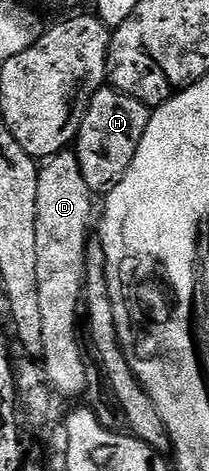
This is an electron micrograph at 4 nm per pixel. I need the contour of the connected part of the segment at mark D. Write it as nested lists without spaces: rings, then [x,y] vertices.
[[[73,150],[57,152],[54,156],[48,157],[40,165],[39,168],[39,202],[37,203],[38,222],[35,224],[36,235],[36,277],[39,282],[39,301],[40,309],[43,310],[43,342],[45,343],[45,355],[43,357],[43,369],[48,383],[51,385],[54,393],[62,392],[65,396],[81,396],[84,397],[89,391],[87,386],[87,361],[83,358],[83,350],[81,349],[82,341],[77,340],[77,311],[80,313],[83,308],[83,293],[85,291],[85,251],[91,239],[89,233],[89,219],[93,216],[93,203],[95,197],[90,192],[87,182],[83,179],[83,170],[79,168],[77,161],[77,153]]]

